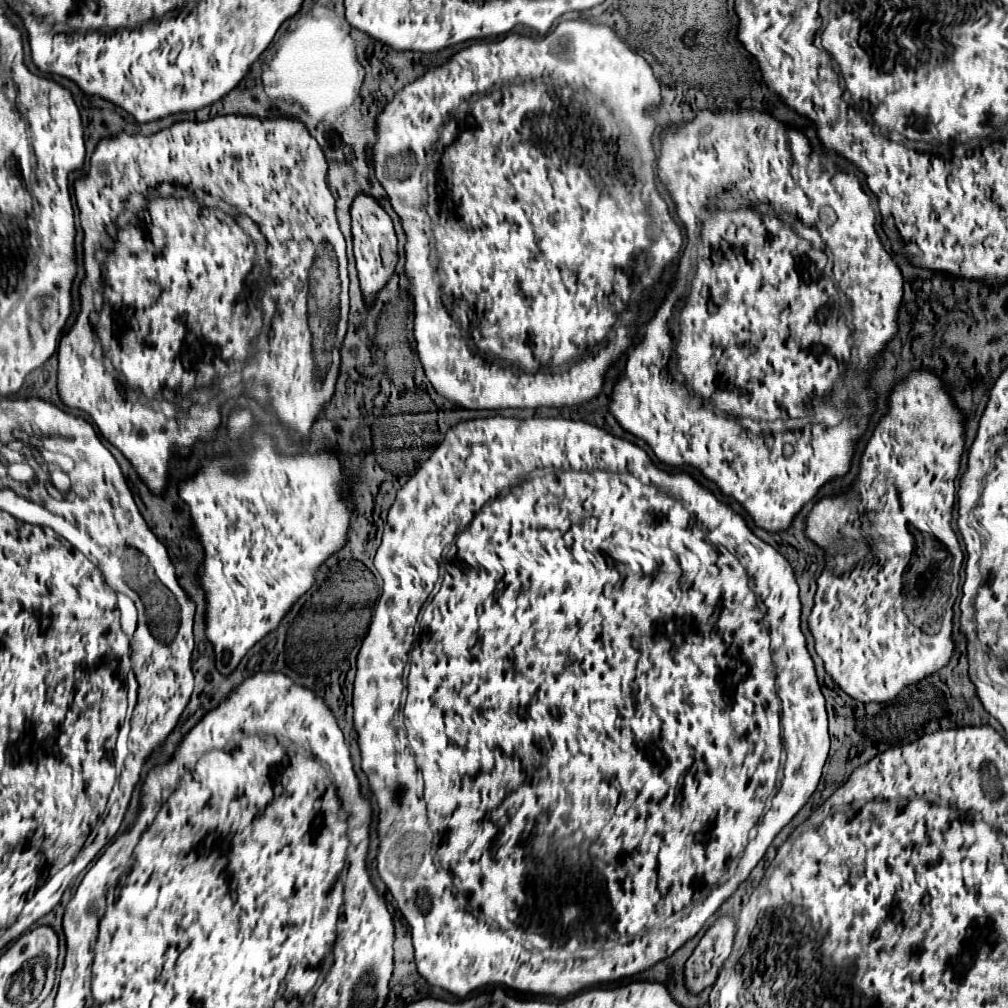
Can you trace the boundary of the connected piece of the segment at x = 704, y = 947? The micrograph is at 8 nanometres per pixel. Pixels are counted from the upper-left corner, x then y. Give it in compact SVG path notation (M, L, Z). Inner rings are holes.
M719 917L703 935L697 949L685 963L685 981L691 993L701 993L707 985L713 985L723 961L729 957L735 939L735 917Z

